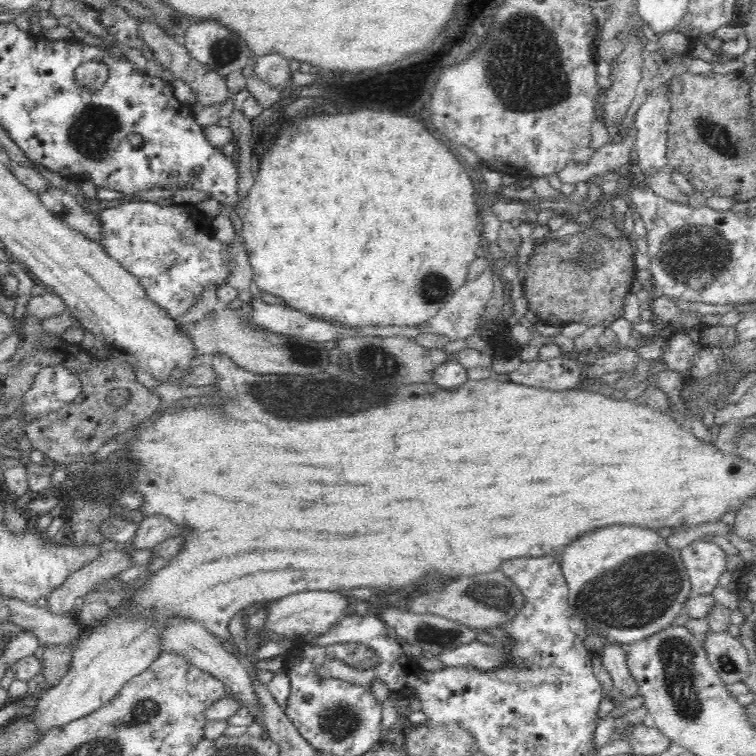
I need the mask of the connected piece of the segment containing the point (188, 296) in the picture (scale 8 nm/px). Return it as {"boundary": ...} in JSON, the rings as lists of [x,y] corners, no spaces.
{"boundary":[[[127,201],[104,209],[100,212],[99,219],[105,234],[102,245],[108,255],[138,276],[148,291],[148,297],[166,308],[172,318],[185,314],[208,285],[222,286],[231,270],[227,264],[224,245],[212,238],[210,220],[204,218],[204,214],[192,203],[184,208],[178,206],[178,203],[166,206],[150,201]]]}

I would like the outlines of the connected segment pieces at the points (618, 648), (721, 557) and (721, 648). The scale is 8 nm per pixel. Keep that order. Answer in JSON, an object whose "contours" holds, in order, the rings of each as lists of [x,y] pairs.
{"contours":[[[[606,642],[600,648],[601,663],[609,672],[614,688],[621,691],[623,697],[637,695],[636,683],[628,672],[625,661],[626,645],[618,642]]],[[[710,537],[697,539],[681,549],[695,596],[714,595],[720,576],[726,572],[726,552]]],[[[706,633],[707,651],[712,666],[727,684],[746,682],[751,678],[752,661],[741,639],[730,633]]]]}

